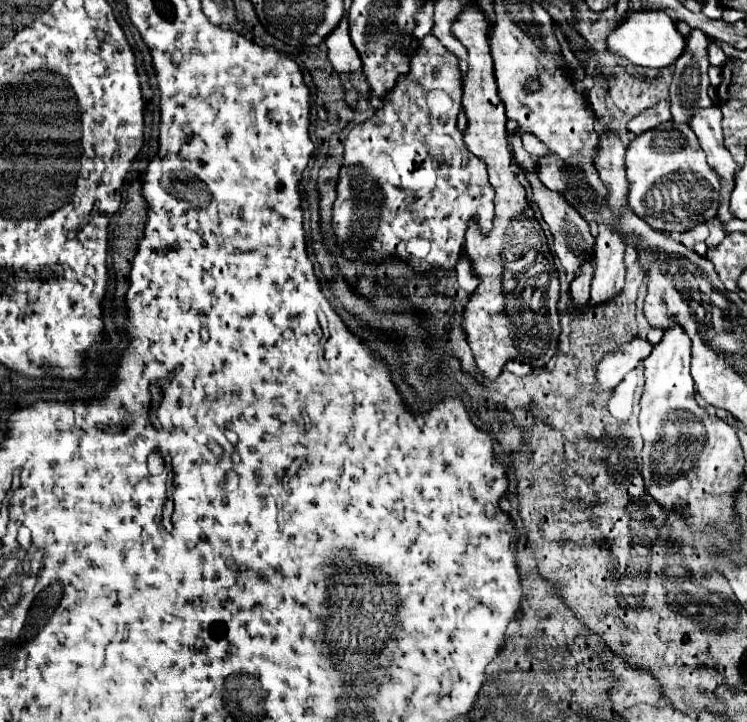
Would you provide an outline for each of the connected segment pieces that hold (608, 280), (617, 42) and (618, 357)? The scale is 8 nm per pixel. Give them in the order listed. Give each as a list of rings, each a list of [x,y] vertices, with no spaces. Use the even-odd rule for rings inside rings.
[[[599,226],[597,234],[597,256],[595,256],[595,272],[591,280],[591,306],[605,304],[613,300],[623,290],[625,282],[625,242],[619,234],[615,234],[613,226]]]
[[[631,10],[627,18],[607,36],[607,48],[615,56],[623,56],[637,66],[647,68],[665,68],[671,66],[681,52],[685,52],[685,38],[675,28],[675,22],[665,12]]]
[[[631,340],[627,344],[623,344],[621,348],[605,354],[597,368],[595,368],[595,384],[599,390],[611,390],[615,388],[625,374],[629,374],[639,360],[645,360],[645,356],[649,356],[651,352],[651,344],[647,340]]]

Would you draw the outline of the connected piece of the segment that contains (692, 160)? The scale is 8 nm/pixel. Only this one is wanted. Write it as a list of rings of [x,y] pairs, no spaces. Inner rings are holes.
[[[647,130],[639,134],[629,146],[627,146],[627,156],[625,156],[625,172],[629,180],[629,206],[633,212],[649,220],[653,218],[653,230],[659,232],[685,232],[691,230],[693,226],[707,222],[715,218],[717,206],[719,206],[719,176],[707,166],[705,152],[697,144],[687,146],[685,150],[681,148],[681,136],[675,130]]]

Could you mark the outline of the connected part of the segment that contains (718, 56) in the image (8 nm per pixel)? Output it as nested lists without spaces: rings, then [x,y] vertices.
[[[711,42],[711,44],[709,44],[709,64],[721,68],[725,62],[727,62],[725,52],[717,46],[717,42]]]

